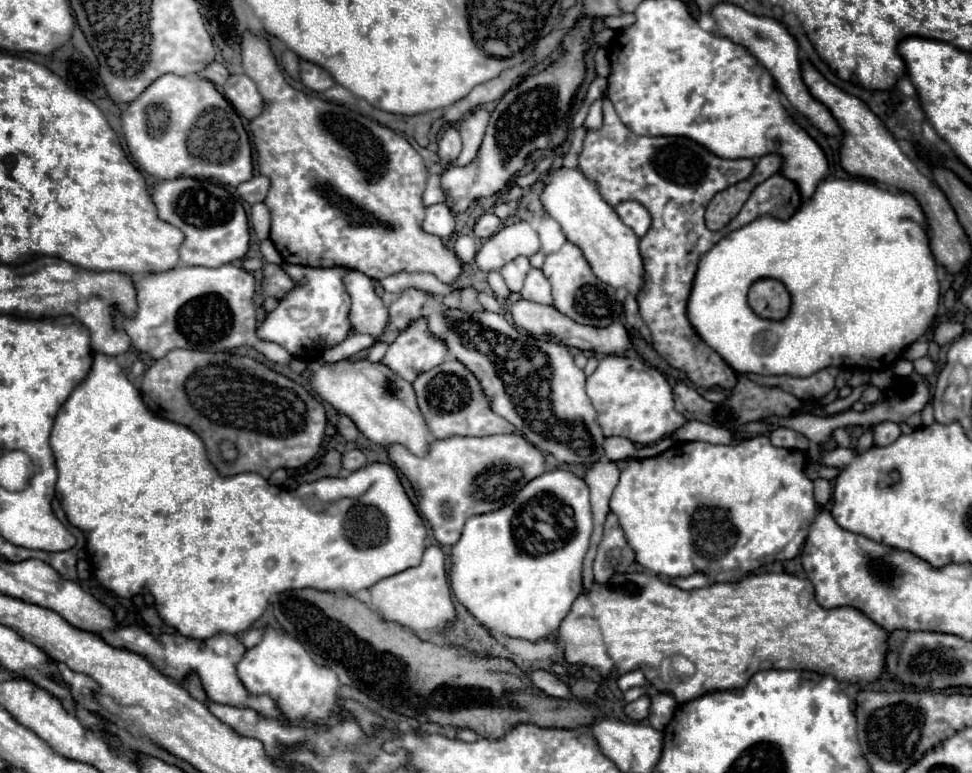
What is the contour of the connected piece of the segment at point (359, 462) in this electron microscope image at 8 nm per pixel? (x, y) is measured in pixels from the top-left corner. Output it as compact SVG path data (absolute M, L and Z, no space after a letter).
M359 449L347 451L347 453L343 455L343 467L345 467L347 471L357 471L357 469L361 469L365 463L367 463L367 459L365 459L365 455L363 455Z

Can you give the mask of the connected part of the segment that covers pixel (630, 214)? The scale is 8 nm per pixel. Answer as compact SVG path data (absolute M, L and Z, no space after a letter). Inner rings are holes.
M621 201L615 207L617 215L625 225L629 225L637 237L643 237L651 225L651 215L649 211L639 203L639 201Z

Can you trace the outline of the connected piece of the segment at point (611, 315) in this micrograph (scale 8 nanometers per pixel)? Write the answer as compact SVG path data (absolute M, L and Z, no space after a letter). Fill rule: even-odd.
M567 241L559 251L547 255L547 259L543 263L543 273L551 281L551 287L553 287L555 309L559 309L567 317L575 319L577 323L593 325L593 327L607 327L611 321L623 319L623 315L621 315L623 307L617 301L615 289L595 277L595 273L591 271L587 259L583 257L583 253L577 245Z

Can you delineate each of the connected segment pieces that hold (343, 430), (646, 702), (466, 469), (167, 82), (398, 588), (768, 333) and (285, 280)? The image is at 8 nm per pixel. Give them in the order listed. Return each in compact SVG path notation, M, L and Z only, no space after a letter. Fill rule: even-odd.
M337 411L337 415L339 415L339 423L337 423L337 427L339 427L339 433L343 435L343 439L345 439L345 441L357 441L357 437L359 437L359 429L357 429L357 425L355 425L345 413Z
M647 695L639 697L637 701L633 703L627 703L625 705L625 713L633 719L633 721L645 721L647 715L649 715L649 705L651 705L651 699Z
M521 433L437 439L431 443L431 451L425 457L415 457L403 445L391 445L389 457L413 485L419 513L429 521L433 535L441 545L457 543L461 529L471 515L509 505L525 483L547 471L543 453Z
M163 75L127 105L121 121L129 153L155 179L217 179L237 187L253 177L249 135L233 105L209 79Z
M427 547L421 565L385 577L369 591L373 609L381 613L383 619L401 623L417 633L439 633L451 619L455 619L455 607L451 603L451 591L445 575L445 555L439 547Z
M827 177L827 179L817 183L817 189L811 195L811 199L803 201L801 207L793 213L793 217L789 217L789 221L777 219L773 215L761 215L761 217L753 219L751 223L743 225L741 229L731 231L719 243L715 243L707 253L703 253L699 259L693 287L691 287L691 295L687 301L687 317L689 317L691 325L695 327L695 331L701 335L701 339L709 347L713 347L725 359L725 363L729 363L729 367L733 367L739 373L809 377L809 375L813 375L825 367L831 367L831 365L833 367L859 367L859 369L871 369L871 371L887 369L901 357L901 353L907 345L911 345L921 335L925 335L925 331L931 327L933 317L935 317L937 307L939 307L939 279L935 275L935 259L931 255L929 237L927 237L923 223L925 223L925 215L917 203L917 199L909 193L891 193L891 191L885 191L885 189L869 183L869 181L859 181L859 179ZM765 277L779 279L787 287L787 291L791 293L791 311L789 311L787 319L781 319L781 321L763 319L763 317L755 315L753 309L749 307L749 303L747 303L749 287L757 279L765 279Z
M265 263L263 275L265 275L265 279L263 279L263 295L265 297L283 299L293 289L293 281L279 265Z

